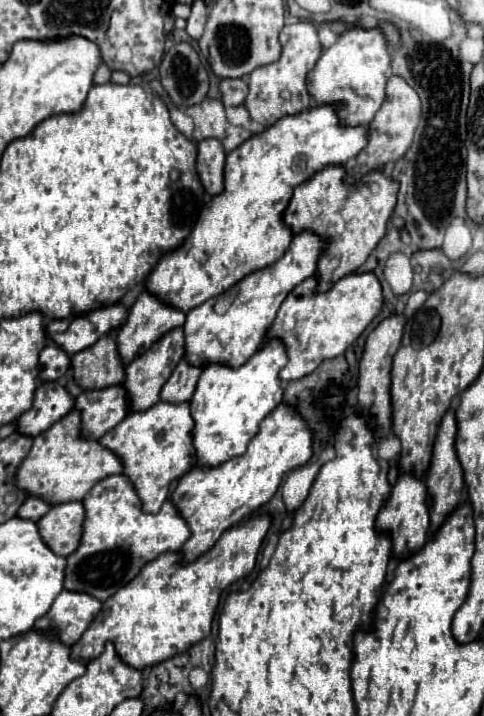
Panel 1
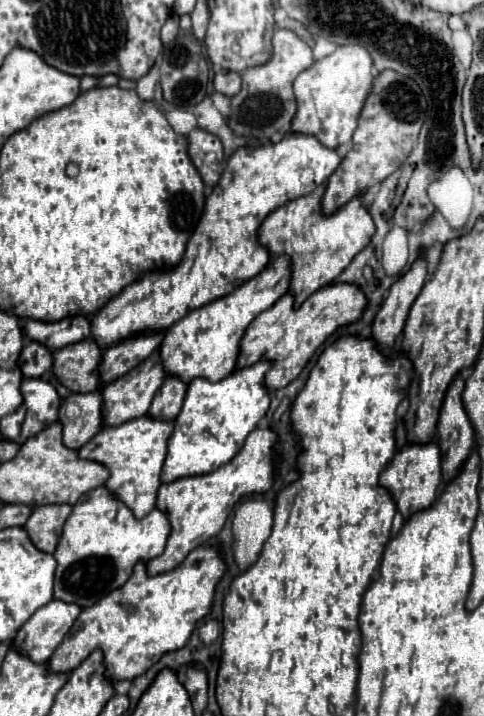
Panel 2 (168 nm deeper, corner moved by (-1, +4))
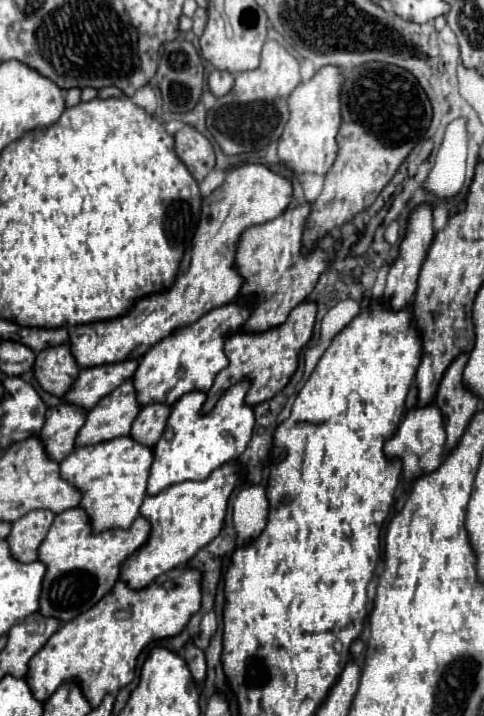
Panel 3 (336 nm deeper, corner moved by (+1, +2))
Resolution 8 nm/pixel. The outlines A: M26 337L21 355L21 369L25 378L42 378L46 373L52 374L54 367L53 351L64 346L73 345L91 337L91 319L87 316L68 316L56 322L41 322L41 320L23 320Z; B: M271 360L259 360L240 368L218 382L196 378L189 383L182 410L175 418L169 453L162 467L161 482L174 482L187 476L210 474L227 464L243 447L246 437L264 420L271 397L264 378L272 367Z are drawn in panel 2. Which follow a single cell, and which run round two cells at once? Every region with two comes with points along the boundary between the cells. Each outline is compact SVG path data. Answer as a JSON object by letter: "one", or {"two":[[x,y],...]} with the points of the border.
{"A":{"two":[[26,339],[40,341],[52,351]]},"B":"one"}

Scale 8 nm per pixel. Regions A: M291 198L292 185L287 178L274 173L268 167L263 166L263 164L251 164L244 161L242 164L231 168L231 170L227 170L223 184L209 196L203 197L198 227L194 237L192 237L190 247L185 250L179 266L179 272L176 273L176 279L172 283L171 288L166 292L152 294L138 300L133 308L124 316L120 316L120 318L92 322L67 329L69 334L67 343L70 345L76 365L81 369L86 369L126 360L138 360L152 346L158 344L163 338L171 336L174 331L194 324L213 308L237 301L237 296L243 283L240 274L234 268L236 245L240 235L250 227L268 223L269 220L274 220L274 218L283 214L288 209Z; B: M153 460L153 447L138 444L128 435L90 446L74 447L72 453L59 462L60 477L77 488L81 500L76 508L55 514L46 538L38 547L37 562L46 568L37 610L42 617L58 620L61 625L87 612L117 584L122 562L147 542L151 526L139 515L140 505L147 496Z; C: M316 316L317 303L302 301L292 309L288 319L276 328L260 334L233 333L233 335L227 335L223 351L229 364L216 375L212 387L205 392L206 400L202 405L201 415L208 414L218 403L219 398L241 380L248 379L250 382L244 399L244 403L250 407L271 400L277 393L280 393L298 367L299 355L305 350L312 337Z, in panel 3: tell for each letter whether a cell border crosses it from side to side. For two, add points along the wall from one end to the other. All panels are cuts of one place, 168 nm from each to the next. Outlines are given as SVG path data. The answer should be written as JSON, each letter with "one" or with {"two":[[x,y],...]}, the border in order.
{"A":"one","B":{"two":[[76,507],[79,507],[87,517],[93,533],[113,527],[127,528],[138,515]]},"C":"one"}

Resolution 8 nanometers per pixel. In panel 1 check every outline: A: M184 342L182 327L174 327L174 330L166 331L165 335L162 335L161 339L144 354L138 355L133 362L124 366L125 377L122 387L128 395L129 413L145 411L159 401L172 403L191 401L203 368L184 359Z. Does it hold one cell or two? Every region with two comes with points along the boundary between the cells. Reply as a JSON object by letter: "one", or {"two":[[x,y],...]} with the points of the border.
{"A":{"two":[[183,359],[176,365],[164,382],[159,392],[160,400]]}}

